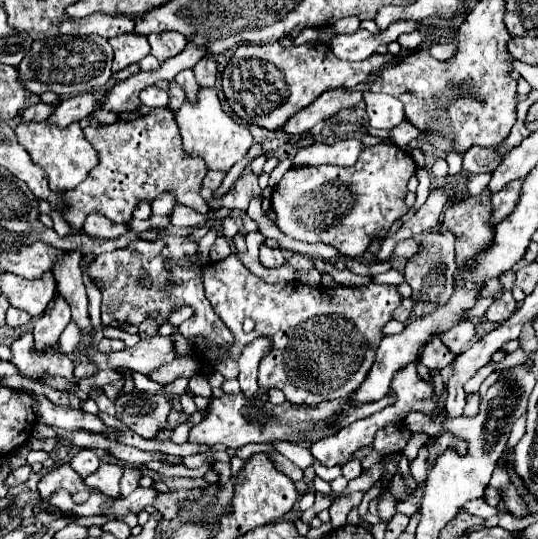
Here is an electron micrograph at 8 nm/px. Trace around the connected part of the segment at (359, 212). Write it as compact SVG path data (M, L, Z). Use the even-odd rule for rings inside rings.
M373 145L365 147L361 157L351 167L335 167L335 165L317 165L317 167L291 167L279 185L273 189L271 207L277 213L277 227L297 239L307 243L327 243L337 247L343 255L357 259L363 257L367 247L373 243L373 237L379 233L387 233L405 213L405 193L411 175L415 173L417 165L413 157L399 149L397 145Z

